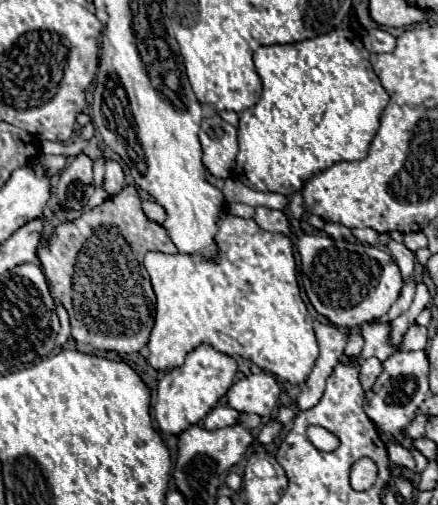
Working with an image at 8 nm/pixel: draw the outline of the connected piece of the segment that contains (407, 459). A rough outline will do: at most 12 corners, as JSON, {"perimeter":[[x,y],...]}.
{"perimeter":[[389,445],[389,461],[413,467],[413,455],[403,445]]}

